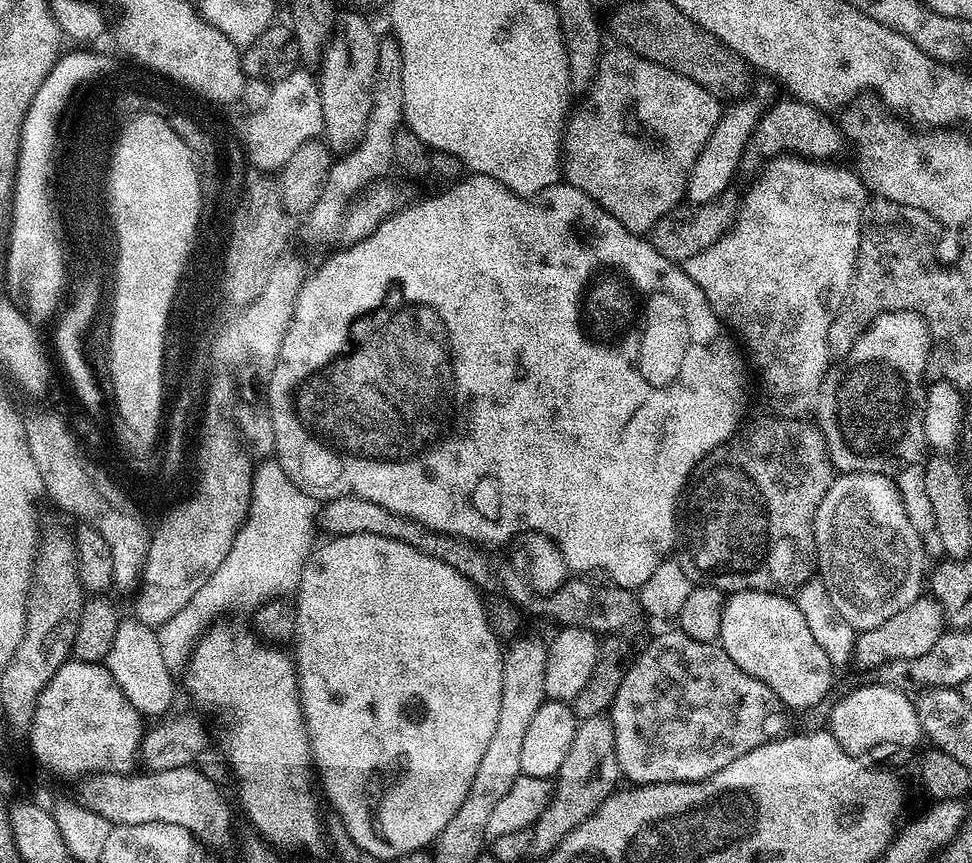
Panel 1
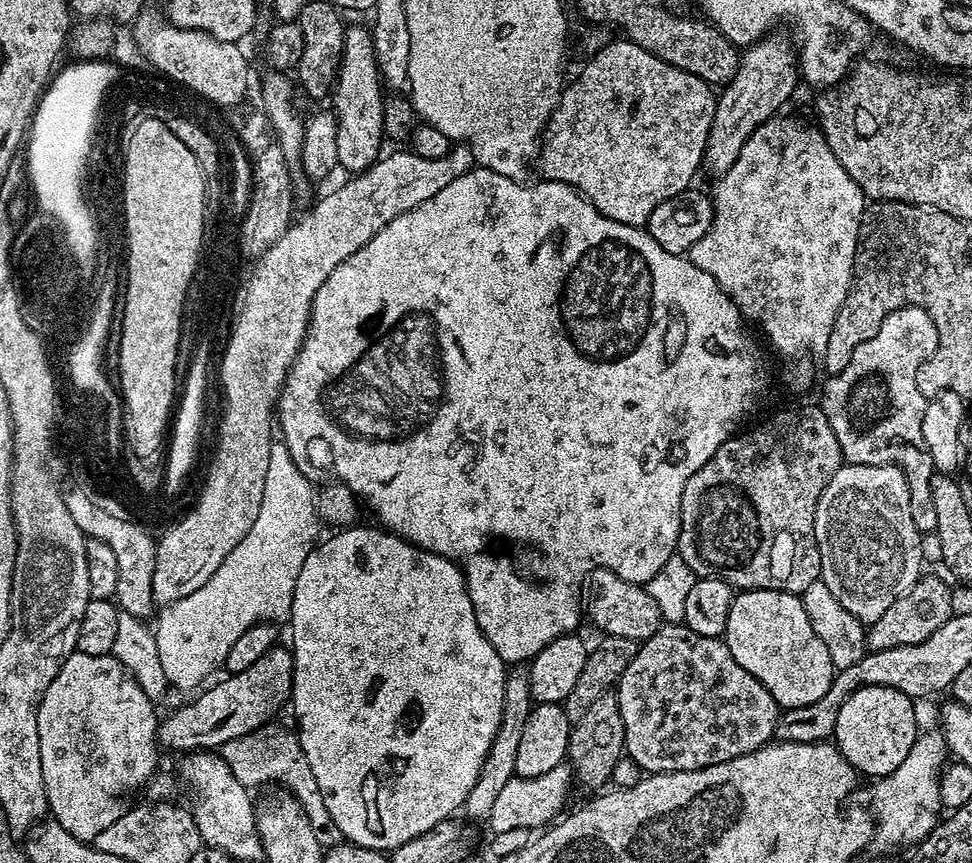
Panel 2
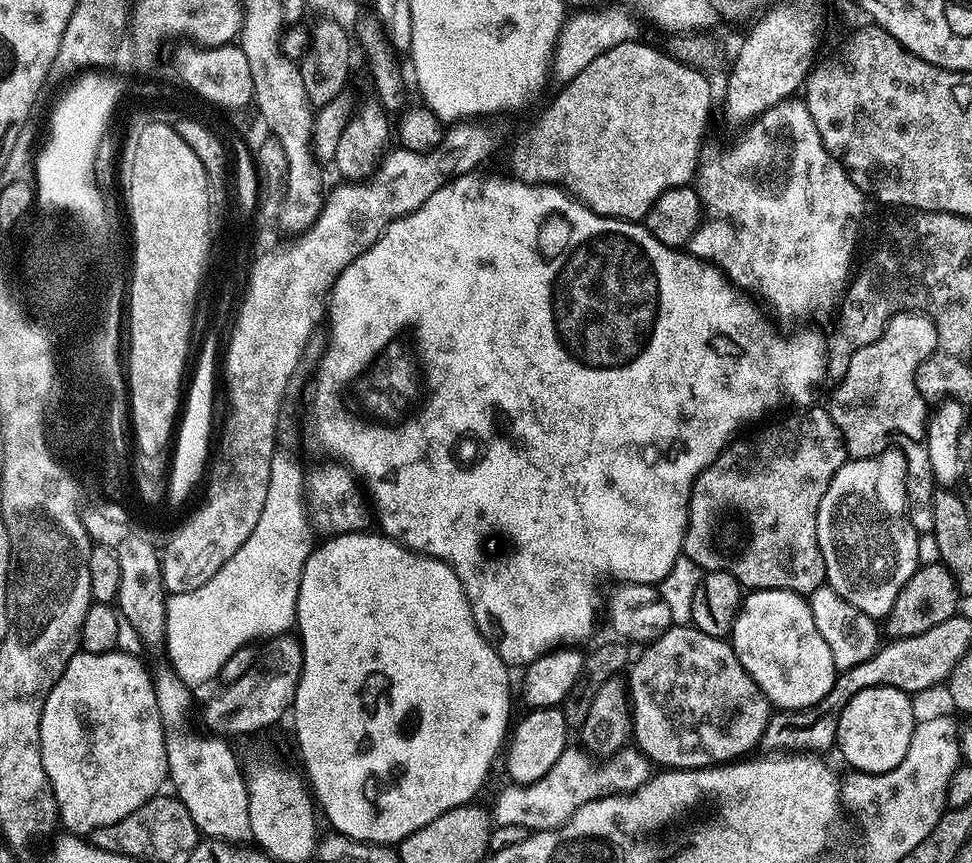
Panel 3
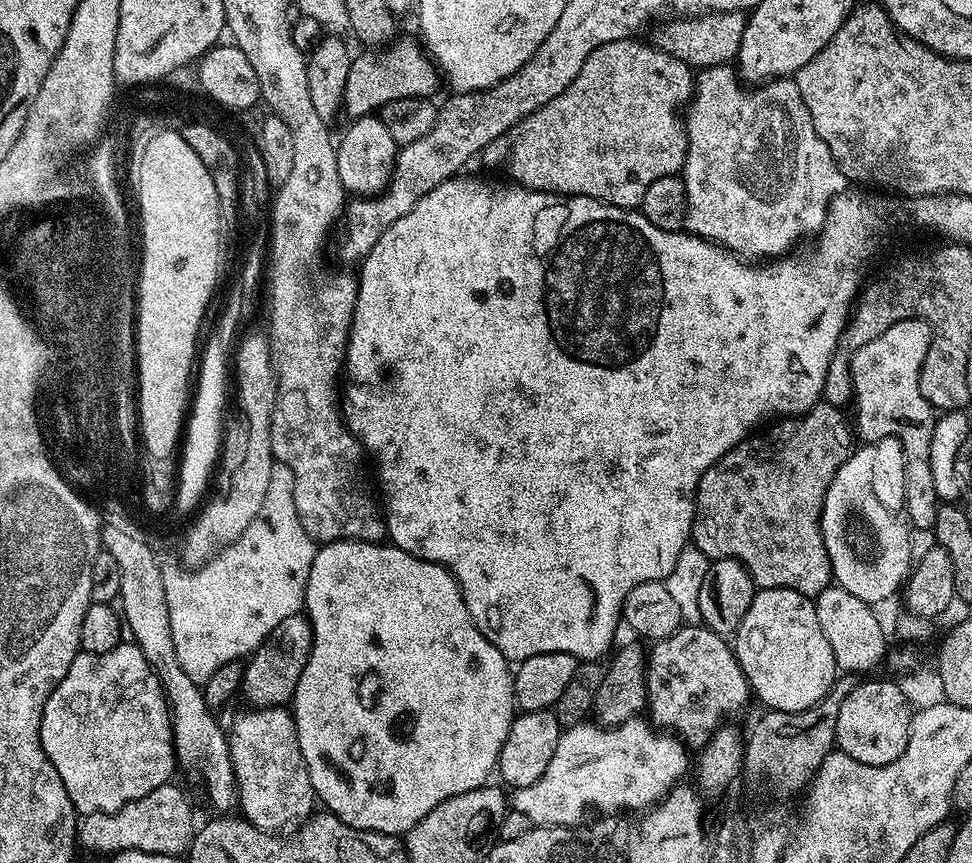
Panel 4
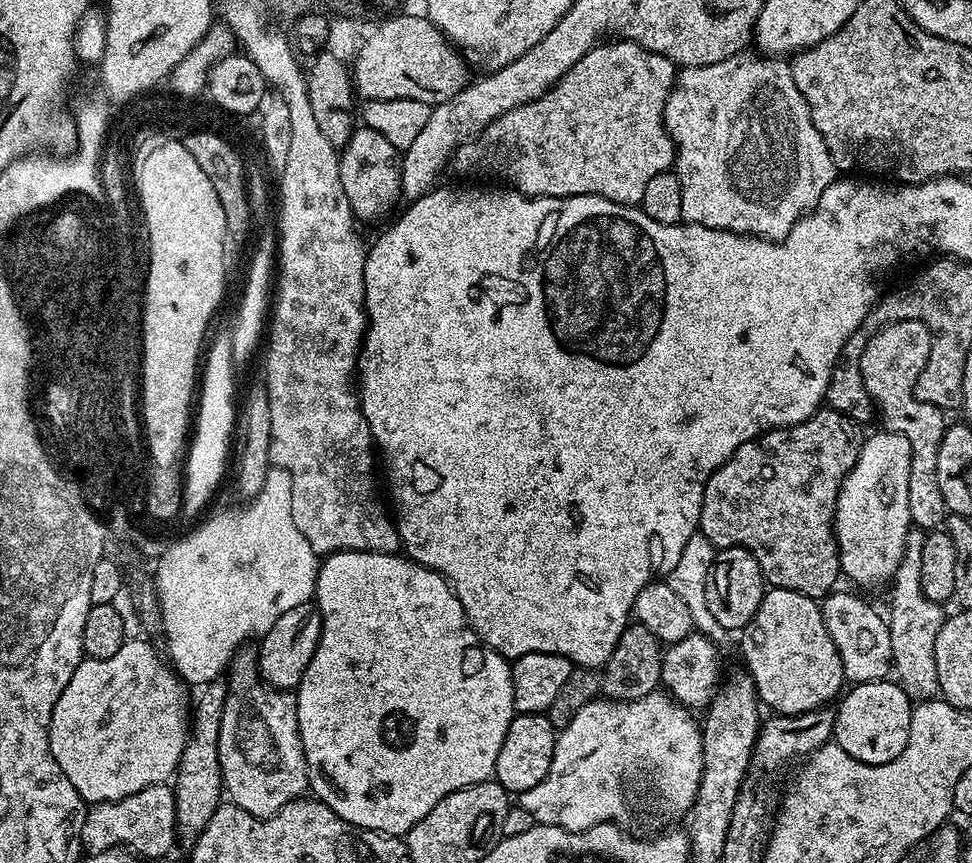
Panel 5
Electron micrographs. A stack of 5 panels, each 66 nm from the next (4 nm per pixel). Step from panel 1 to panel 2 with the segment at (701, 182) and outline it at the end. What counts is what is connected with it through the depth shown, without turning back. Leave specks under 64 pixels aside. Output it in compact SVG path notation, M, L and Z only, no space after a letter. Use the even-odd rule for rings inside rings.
M768 34L756 41L754 44L747 45L743 49L742 55L739 57L737 72L731 81L723 85L724 92L715 97L716 109L714 110L714 118L710 126L710 134L708 135L708 145L704 151L703 163L710 171L715 174L722 174L726 170L730 170L734 166L734 162L738 158L738 154L742 150L744 143L750 138L750 134L756 132L758 126L762 126L772 116L777 115L781 111L780 108L792 96L792 91L796 88L796 80L798 81L798 56L792 48L777 34Z

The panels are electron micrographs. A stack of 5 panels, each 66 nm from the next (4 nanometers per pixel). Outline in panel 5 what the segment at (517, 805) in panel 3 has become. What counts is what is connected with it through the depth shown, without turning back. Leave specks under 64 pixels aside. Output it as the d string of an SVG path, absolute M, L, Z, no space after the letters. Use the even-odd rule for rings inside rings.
M657 690L646 694L637 700L610 700L607 698L597 698L591 700L570 722L570 726L558 732L556 745L554 746L554 758L550 762L550 770L534 790L526 790L519 793L519 807L530 810L534 814L537 824L552 824L556 828L565 828L568 832L581 832L587 828L593 828L595 824L616 824L625 832L637 838L651 838L665 830L671 829L675 820L683 821L691 813L692 804L696 801L696 795L700 789L700 779L704 769L704 734L701 725L698 723L691 711L683 704L676 703L671 695Z

